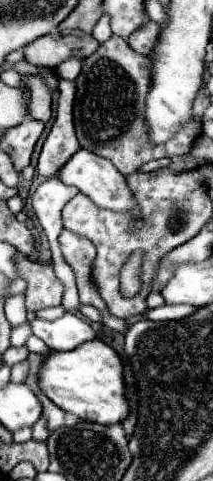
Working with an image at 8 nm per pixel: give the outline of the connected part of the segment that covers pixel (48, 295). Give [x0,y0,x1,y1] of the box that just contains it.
[17,254,65,312]

